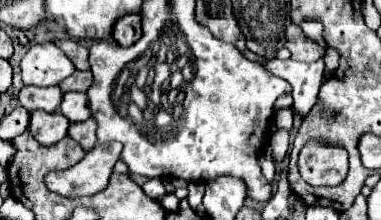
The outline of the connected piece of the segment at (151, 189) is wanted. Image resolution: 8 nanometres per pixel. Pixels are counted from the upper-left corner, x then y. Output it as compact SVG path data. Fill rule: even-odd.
M160 178L149 179L143 184L142 189L154 200L158 200L165 195L165 187Z

